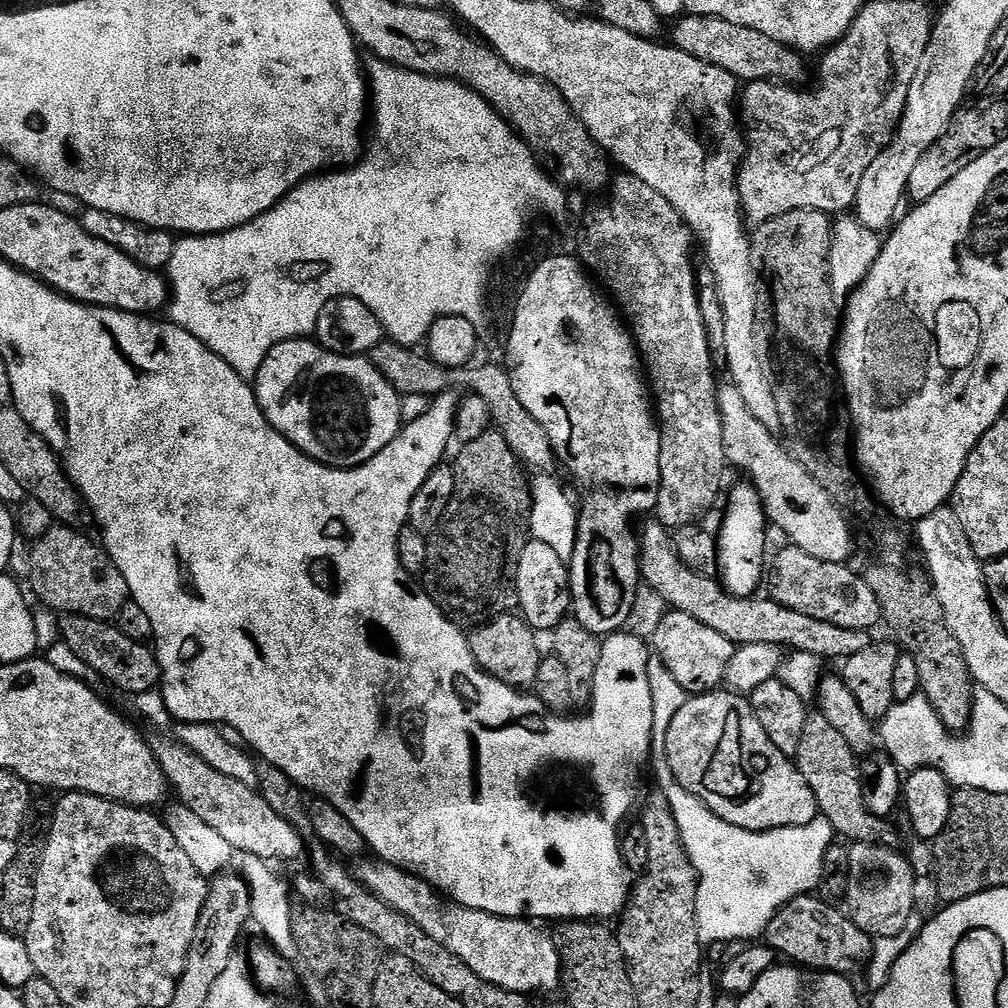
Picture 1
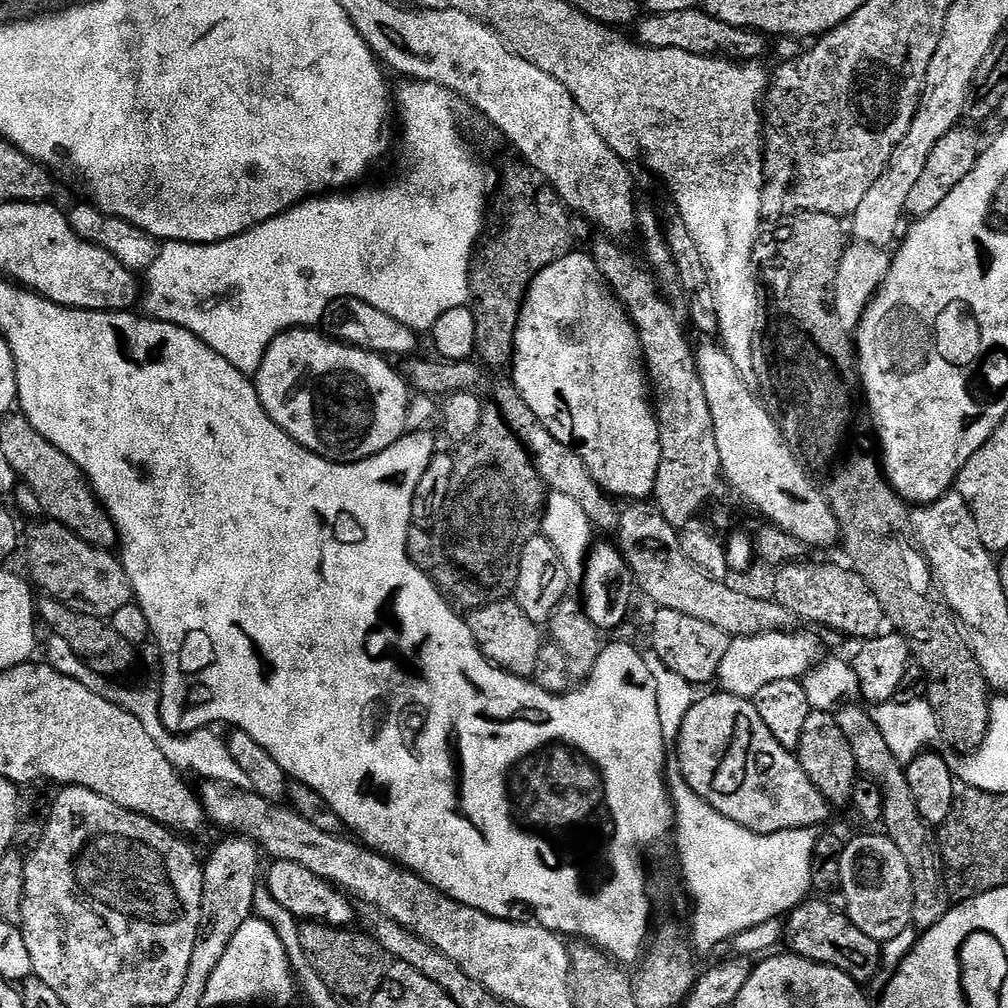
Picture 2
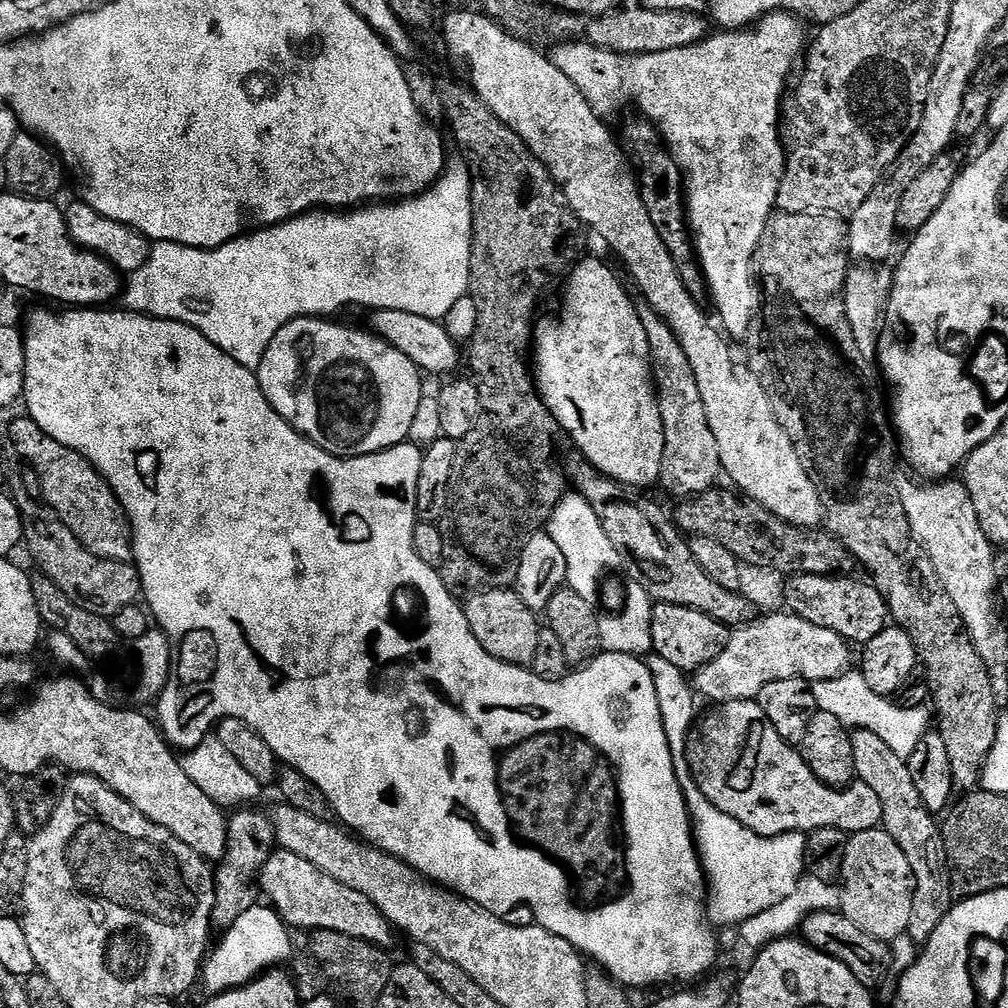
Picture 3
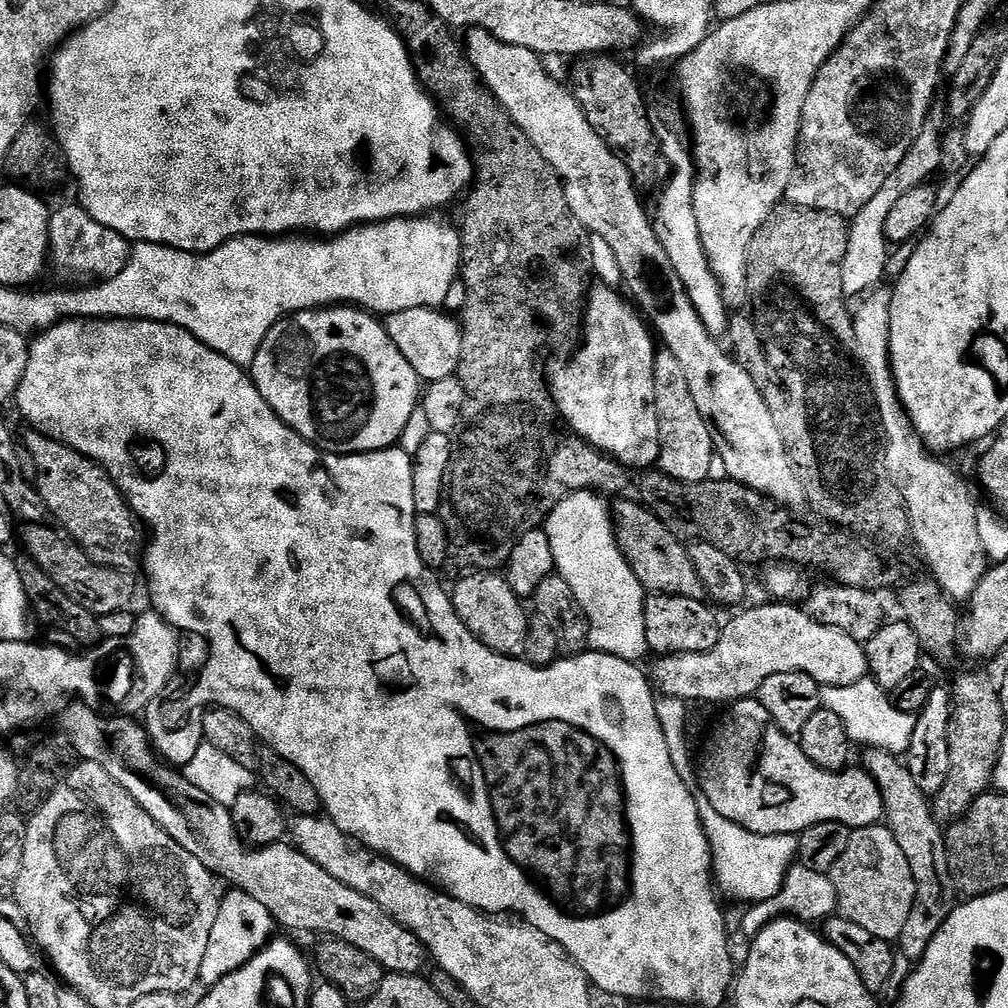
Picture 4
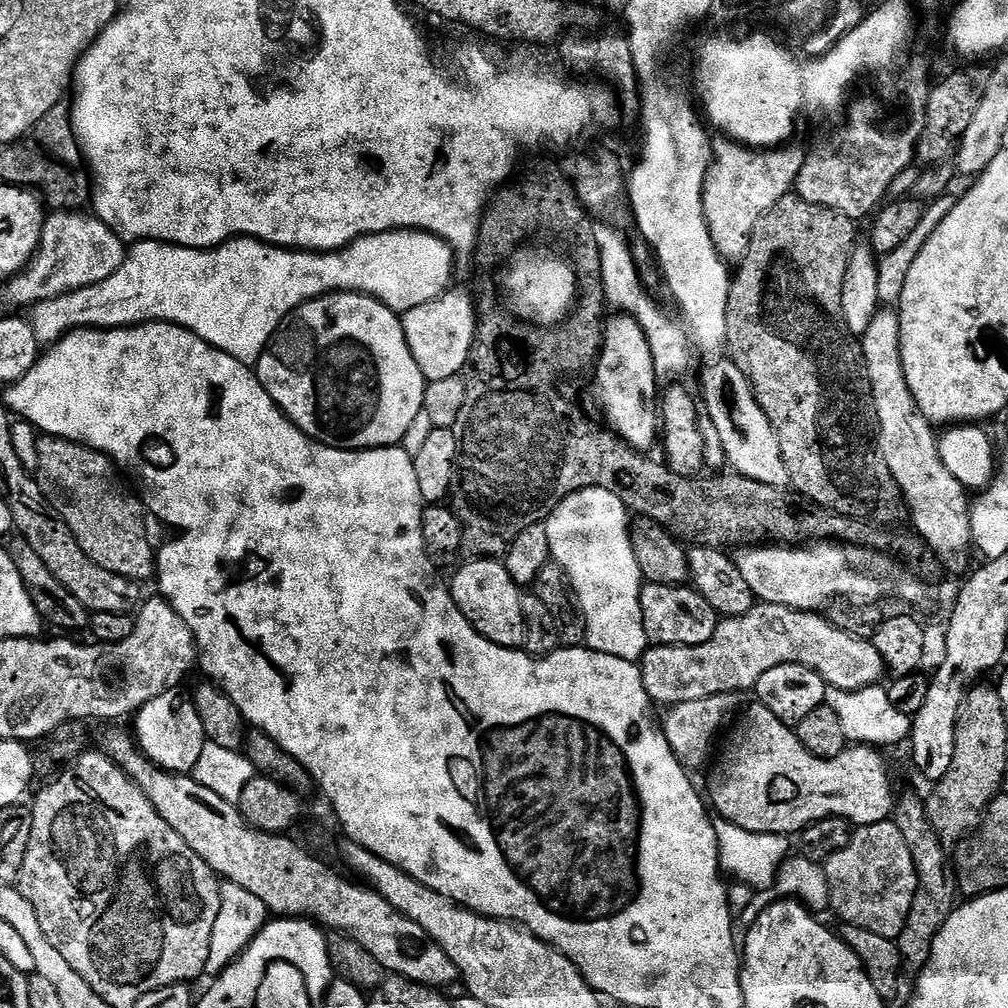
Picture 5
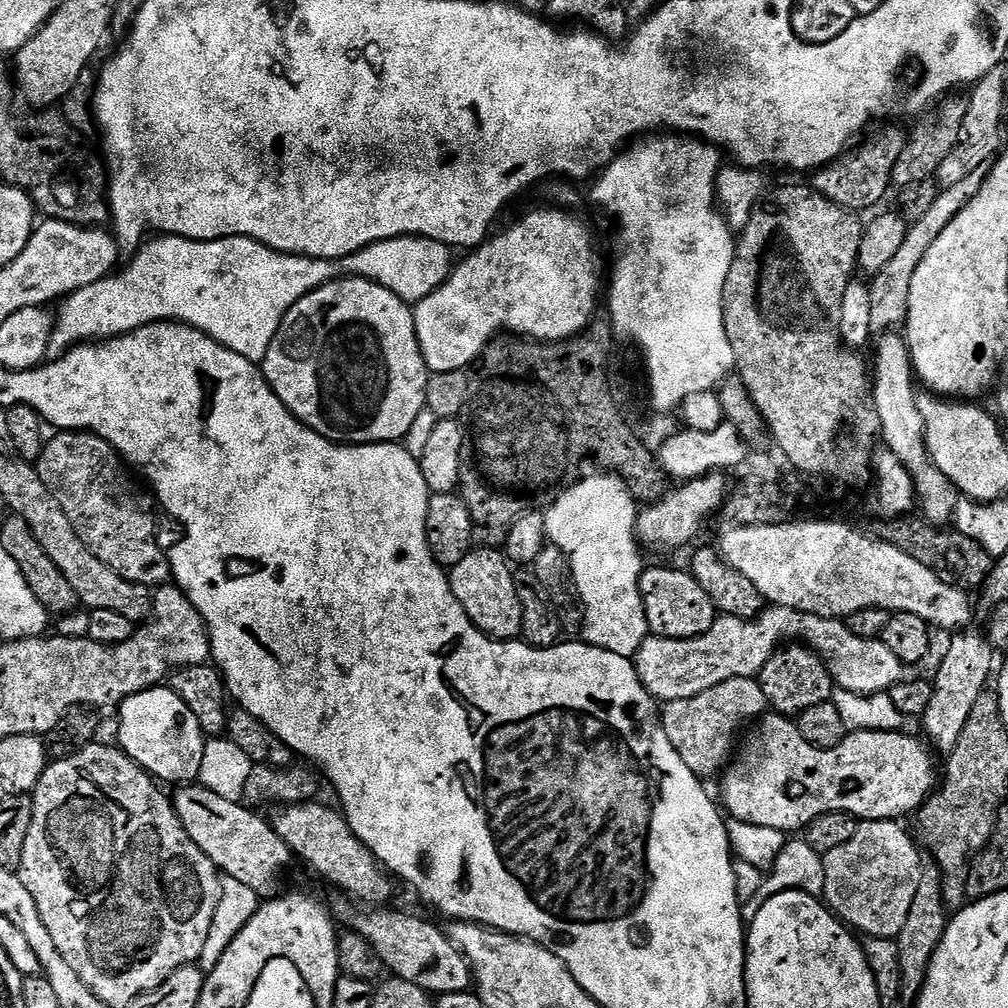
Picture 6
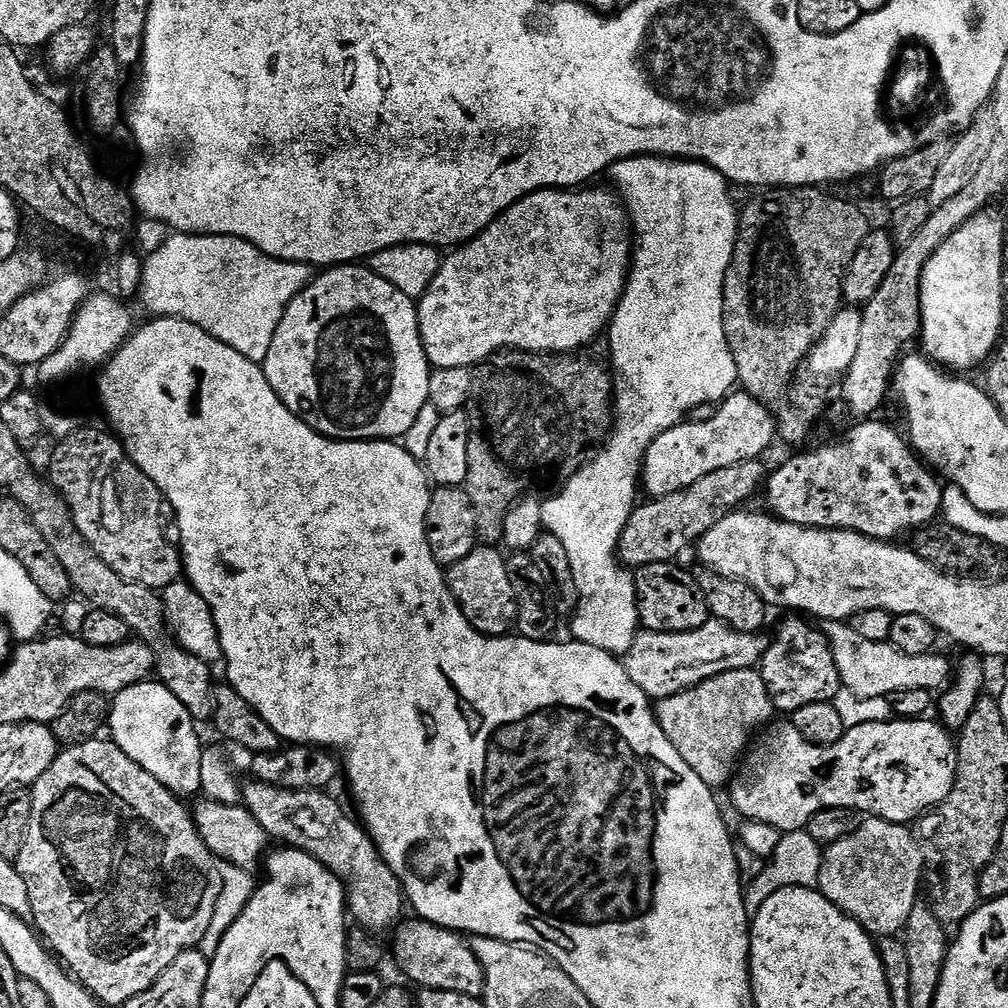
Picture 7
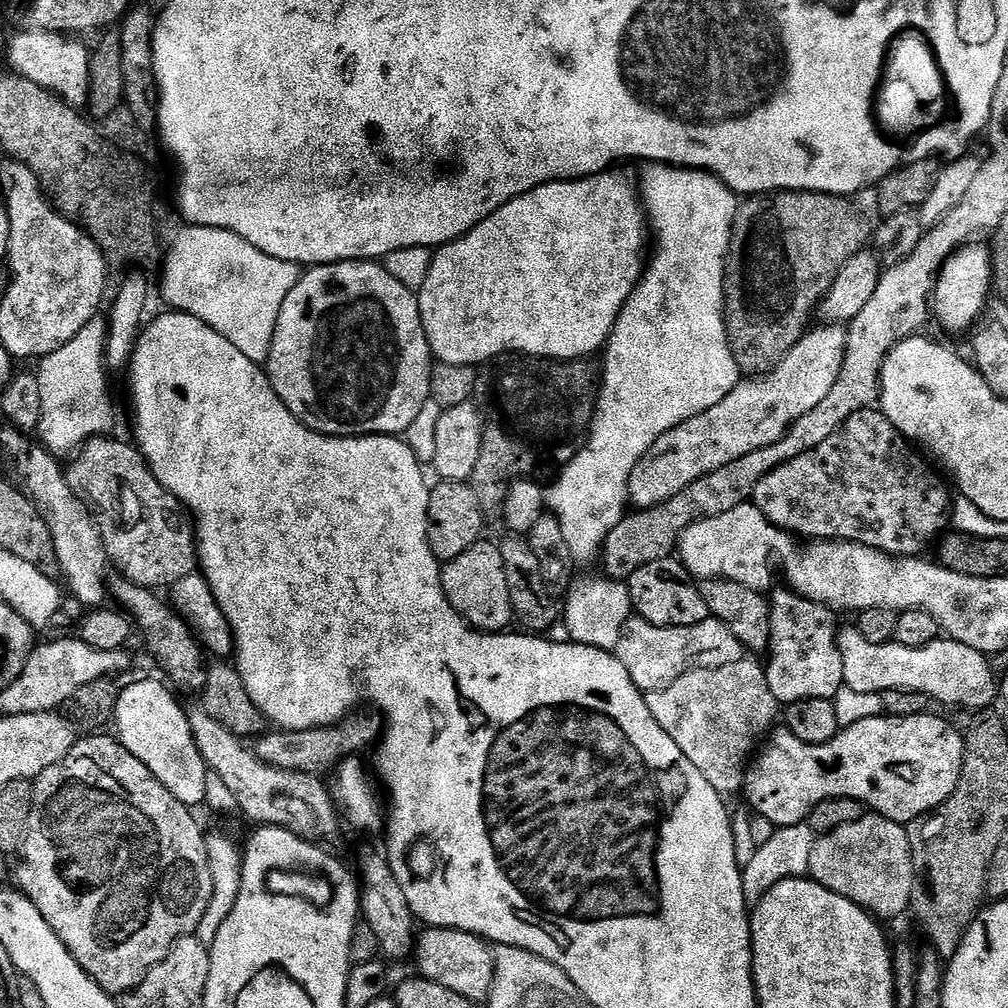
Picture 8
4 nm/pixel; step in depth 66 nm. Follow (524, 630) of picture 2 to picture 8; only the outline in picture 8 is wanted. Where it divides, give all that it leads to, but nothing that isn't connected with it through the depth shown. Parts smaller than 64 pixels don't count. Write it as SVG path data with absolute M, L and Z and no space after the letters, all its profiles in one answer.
M481 542L470 546L466 554L447 561L441 567L440 581L442 590L454 606L454 610L469 626L489 634L500 634L508 623L512 624L514 615L510 600L509 587L506 584L506 572L503 569L502 554L495 543Z

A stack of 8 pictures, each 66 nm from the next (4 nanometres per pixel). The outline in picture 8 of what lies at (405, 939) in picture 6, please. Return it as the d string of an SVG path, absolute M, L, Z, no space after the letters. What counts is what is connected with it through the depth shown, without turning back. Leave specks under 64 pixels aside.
M428 926L416 937L415 960L415 971L430 982L447 986L450 990L462 994L462 998L477 1002L487 1001L494 982L494 952L489 941L481 940L472 932L463 932L457 928Z

